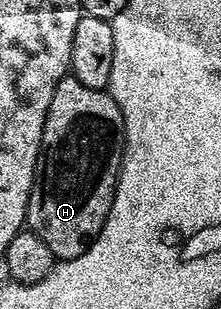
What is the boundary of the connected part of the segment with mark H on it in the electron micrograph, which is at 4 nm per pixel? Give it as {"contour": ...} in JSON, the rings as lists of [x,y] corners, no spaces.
{"contour":[[[72,74],[64,76],[59,86],[55,86],[55,94],[51,94],[51,106],[47,110],[43,126],[41,155],[37,157],[37,173],[25,215],[28,231],[43,238],[43,242],[51,246],[51,254],[57,260],[70,260],[83,254],[99,234],[111,210],[124,150],[125,123],[115,98],[108,91],[83,86],[83,82],[79,82]]]}

